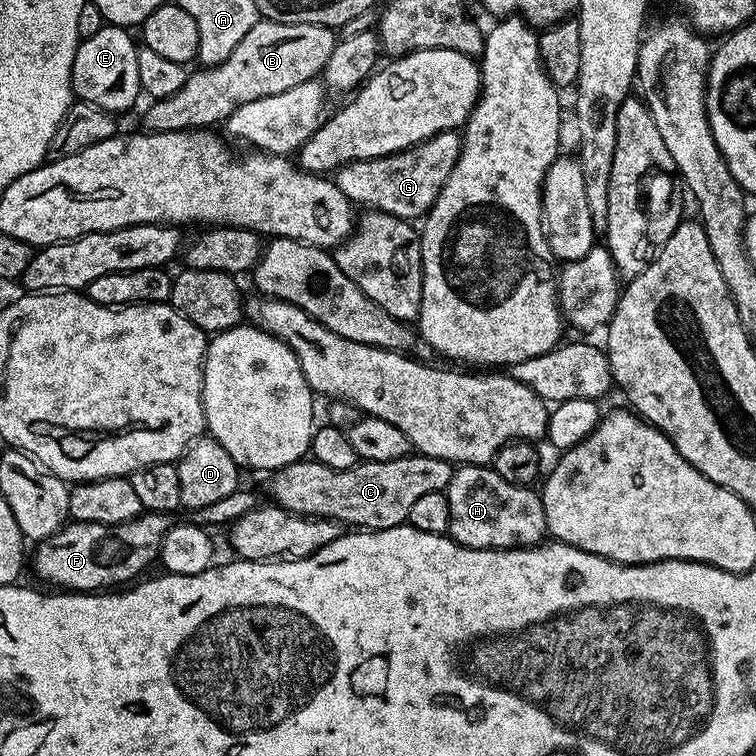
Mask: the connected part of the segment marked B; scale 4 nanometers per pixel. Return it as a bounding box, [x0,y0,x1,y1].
[143,18,337,132]

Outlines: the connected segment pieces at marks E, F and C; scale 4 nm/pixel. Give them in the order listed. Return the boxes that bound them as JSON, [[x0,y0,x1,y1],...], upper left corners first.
[[72,26,141,114],[30,512,173,594],[268,454,454,530]]

